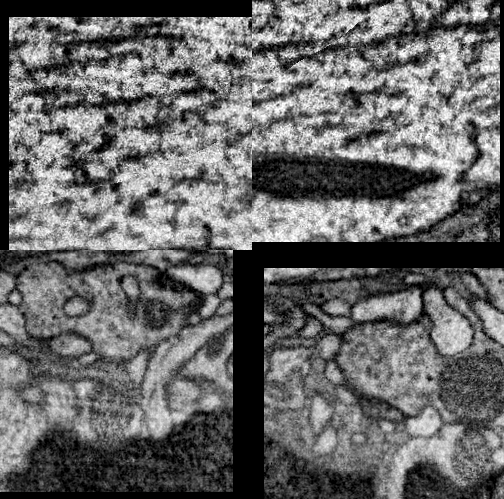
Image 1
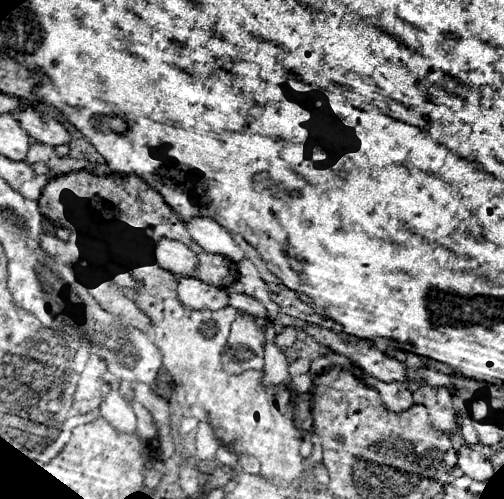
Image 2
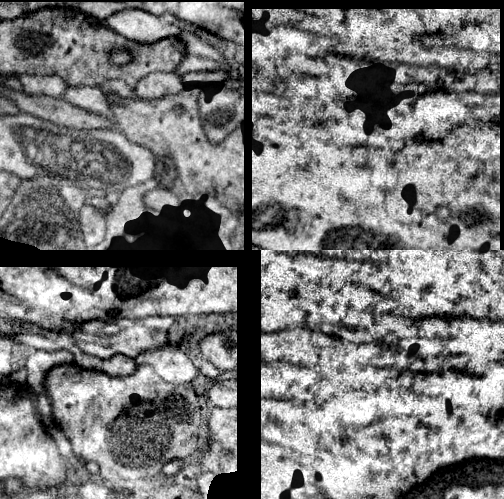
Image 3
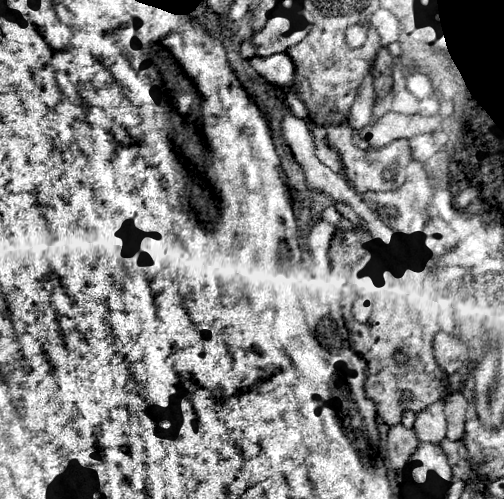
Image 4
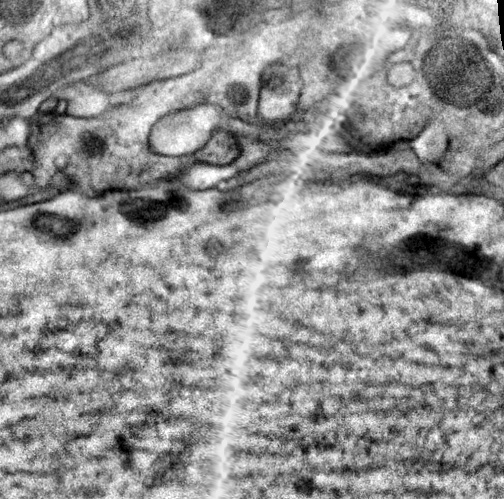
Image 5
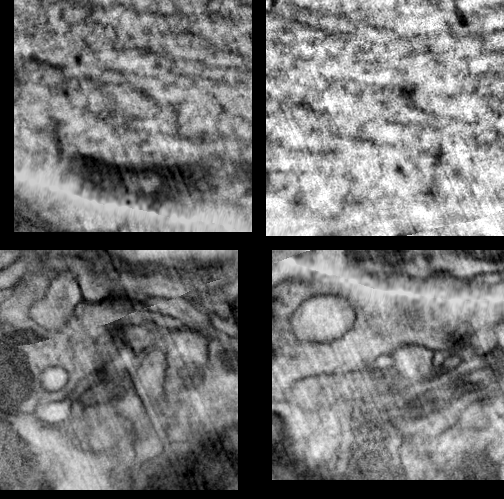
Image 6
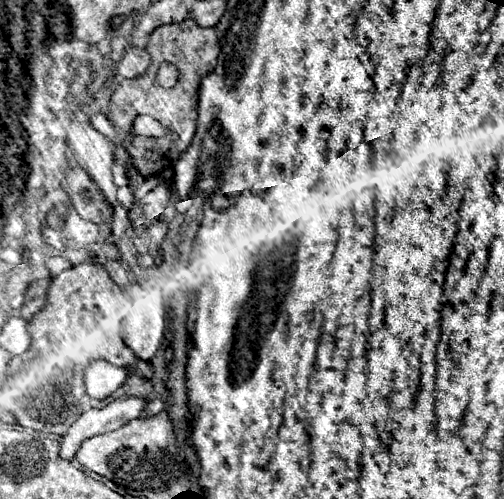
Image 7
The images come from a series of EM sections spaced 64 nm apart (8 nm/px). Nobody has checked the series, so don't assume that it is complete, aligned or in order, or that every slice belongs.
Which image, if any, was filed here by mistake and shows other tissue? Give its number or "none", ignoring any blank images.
none

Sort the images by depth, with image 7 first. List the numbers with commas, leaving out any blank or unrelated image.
7, 1, 4, 6, 5, 2, 3

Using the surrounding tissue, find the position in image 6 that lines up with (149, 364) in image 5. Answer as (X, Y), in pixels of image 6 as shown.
(426, 93)

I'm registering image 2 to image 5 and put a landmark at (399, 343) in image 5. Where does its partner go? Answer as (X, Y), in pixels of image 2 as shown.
(467, 206)

